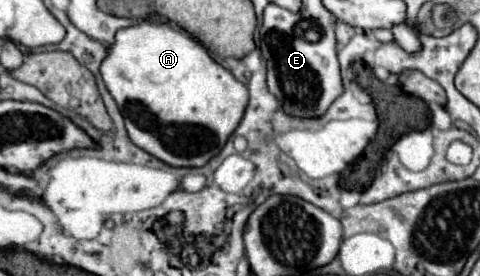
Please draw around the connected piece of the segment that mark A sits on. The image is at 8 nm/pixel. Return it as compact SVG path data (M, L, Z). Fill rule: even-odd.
M153 18L144 19L138 26L118 30L116 42L108 48L108 56L102 62L100 72L126 120L130 140L174 168L202 168L210 158L214 158L238 128L248 102L246 86L214 62L204 46L186 32L160 24Z

